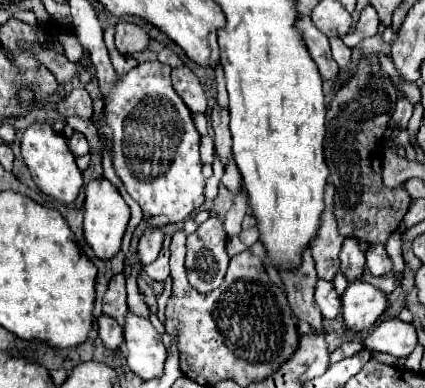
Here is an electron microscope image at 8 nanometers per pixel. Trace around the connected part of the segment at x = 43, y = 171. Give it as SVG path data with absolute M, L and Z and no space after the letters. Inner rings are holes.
M35 122L31 124L21 138L21 154L23 160L31 172L31 178L35 180L35 184L39 186L41 192L45 192L47 196L53 196L59 202L73 202L83 186L83 176L81 170L75 164L73 154L69 152L67 146L67 138L59 132L53 130L53 126L45 124L45 122Z

